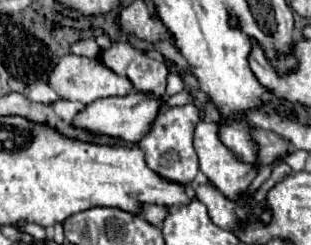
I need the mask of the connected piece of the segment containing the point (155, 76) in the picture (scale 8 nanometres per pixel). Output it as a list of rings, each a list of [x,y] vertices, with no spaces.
[[[113,41],[109,49],[101,49],[99,61],[113,73],[127,77],[133,83],[135,93],[153,95],[157,99],[165,95],[169,69],[163,61],[149,57],[145,51],[139,51],[125,41]]]

